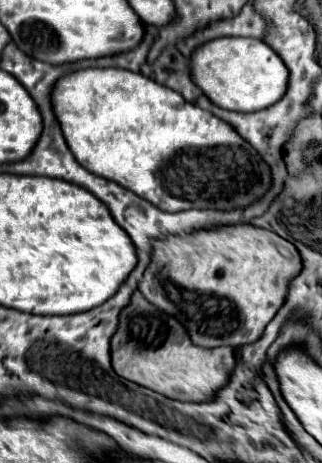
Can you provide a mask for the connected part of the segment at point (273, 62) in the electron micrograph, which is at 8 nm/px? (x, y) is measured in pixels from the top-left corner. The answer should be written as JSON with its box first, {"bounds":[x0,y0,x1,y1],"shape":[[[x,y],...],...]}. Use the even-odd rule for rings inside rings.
{"bounds":[190,37,288,113],"shape":[[[218,37],[196,47],[190,55],[190,77],[214,105],[244,113],[274,105],[288,85],[288,71],[282,59],[262,39],[250,37]]]}

